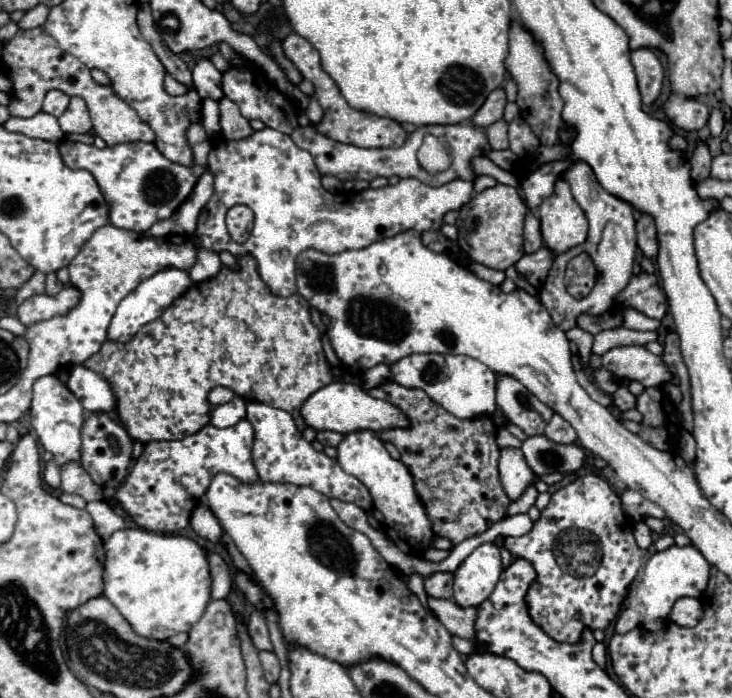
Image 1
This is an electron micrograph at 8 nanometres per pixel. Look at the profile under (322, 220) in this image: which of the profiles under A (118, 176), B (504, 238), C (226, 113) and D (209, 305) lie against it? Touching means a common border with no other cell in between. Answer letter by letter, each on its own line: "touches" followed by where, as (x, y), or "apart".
A: touches (208, 155)
B: touches (467, 202)
C: touches (239, 139)
D: touches (262, 279)

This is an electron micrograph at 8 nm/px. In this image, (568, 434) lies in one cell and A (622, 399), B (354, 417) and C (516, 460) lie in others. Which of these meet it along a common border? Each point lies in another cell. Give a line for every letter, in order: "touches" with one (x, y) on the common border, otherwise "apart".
A: apart
B: apart
C: apart

